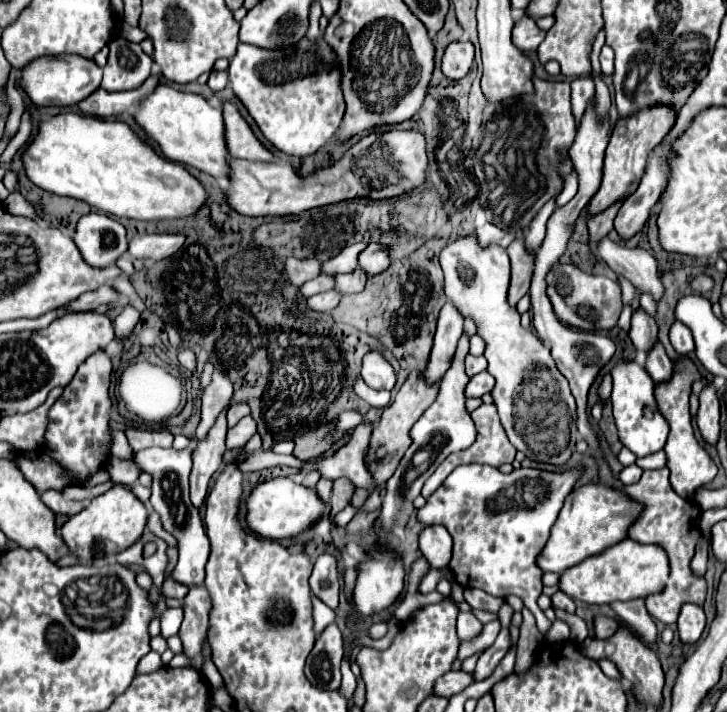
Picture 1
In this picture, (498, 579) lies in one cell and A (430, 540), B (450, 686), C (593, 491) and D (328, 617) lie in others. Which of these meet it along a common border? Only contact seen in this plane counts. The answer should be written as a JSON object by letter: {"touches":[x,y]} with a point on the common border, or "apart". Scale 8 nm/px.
{"A":{"touches":[450,536]},"B":"apart","C":{"touches":[549,531]},"D":"apart"}

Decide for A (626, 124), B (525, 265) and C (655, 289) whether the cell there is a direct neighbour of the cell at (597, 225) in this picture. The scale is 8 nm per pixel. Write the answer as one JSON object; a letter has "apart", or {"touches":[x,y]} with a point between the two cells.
{"A":{"touches":[608,205]},"B":"apart","C":{"touches":[598,240]}}

